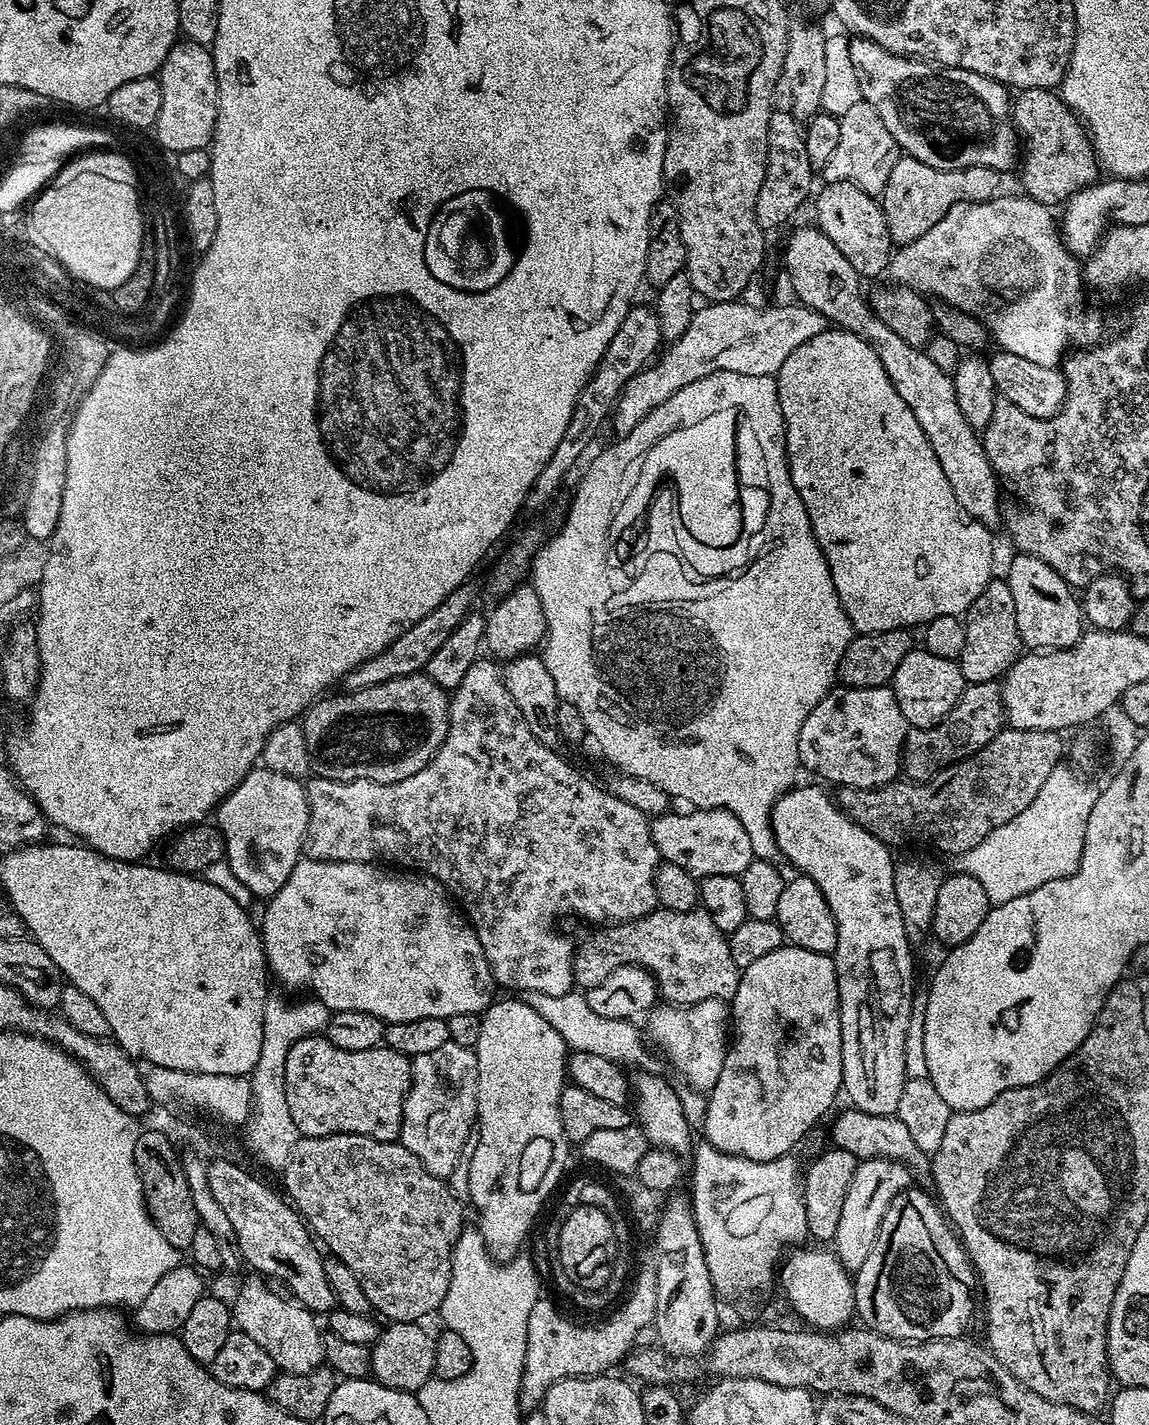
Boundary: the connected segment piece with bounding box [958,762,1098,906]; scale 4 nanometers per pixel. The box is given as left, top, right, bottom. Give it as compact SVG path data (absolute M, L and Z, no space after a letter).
M1061 762L1054 766L1049 778L1038 791L1038 796L1018 818L998 826L978 846L963 852L958 858L959 871L970 874L982 882L982 890L986 890L989 905L1010 902L1010 898L1018 898L1018 894L1030 894L1030 890L1038 890L1038 886L1046 886L1046 882L1054 882L1054 878L1066 878L1078 870L1084 839L1086 838L1086 822L1090 818L1090 810L1094 810L1094 802L1098 795L1097 785L1087 784L1075 767Z

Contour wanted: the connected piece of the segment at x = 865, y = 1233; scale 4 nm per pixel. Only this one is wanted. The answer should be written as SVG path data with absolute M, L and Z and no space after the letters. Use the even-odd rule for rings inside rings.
M874 1158L857 1163L854 1178L850 1178L850 1190L846 1190L842 1214L838 1217L838 1234L834 1241L835 1254L849 1273L854 1274L860 1269L862 1262L866 1262L870 1250L874 1250L874 1242L878 1238L878 1230L890 1202L894 1202L899 1192L910 1187L912 1179L912 1169L898 1160Z

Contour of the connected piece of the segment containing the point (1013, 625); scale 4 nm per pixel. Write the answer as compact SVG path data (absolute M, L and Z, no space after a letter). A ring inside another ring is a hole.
M1007 579L989 580L986 590L974 598L962 619L966 626L966 646L962 649L958 663L965 681L968 684L999 681L1022 655L1018 614L1014 614L1014 597L1010 594Z

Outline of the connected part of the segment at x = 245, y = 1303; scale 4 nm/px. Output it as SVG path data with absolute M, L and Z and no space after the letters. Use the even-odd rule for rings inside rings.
M259 1275L249 1277L237 1290L236 1301L231 1301L233 1325L258 1342L281 1373L306 1374L321 1367L324 1364L324 1338L321 1325L320 1328L316 1325L317 1317L310 1309L297 1304L295 1299L271 1292Z

